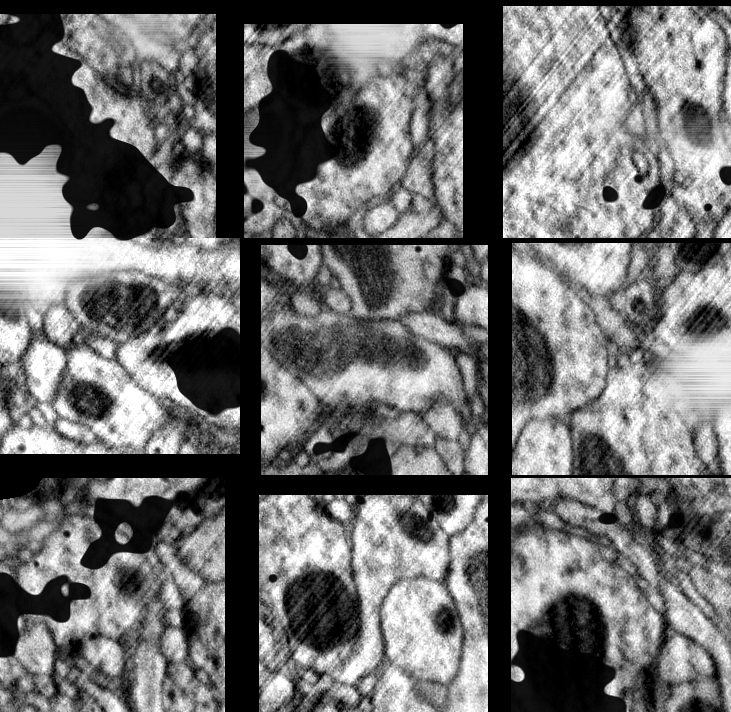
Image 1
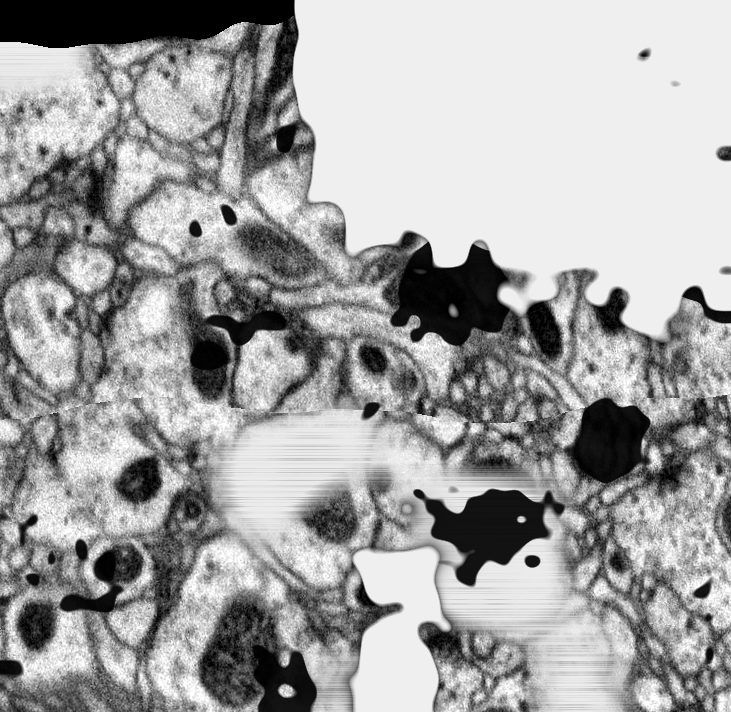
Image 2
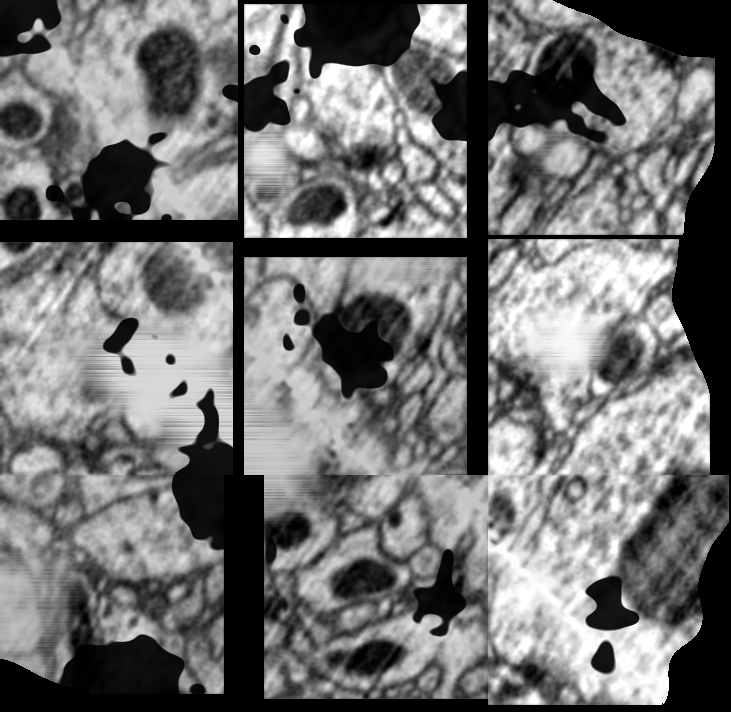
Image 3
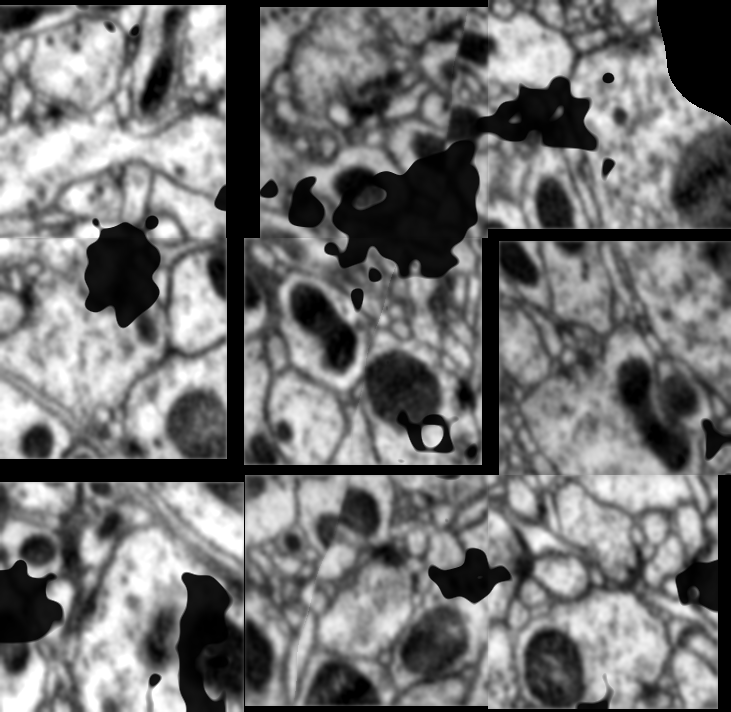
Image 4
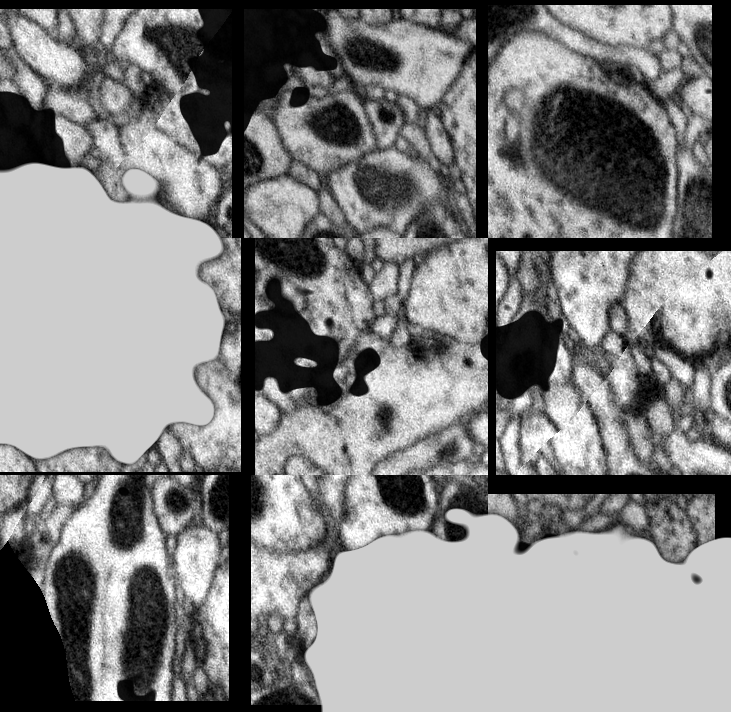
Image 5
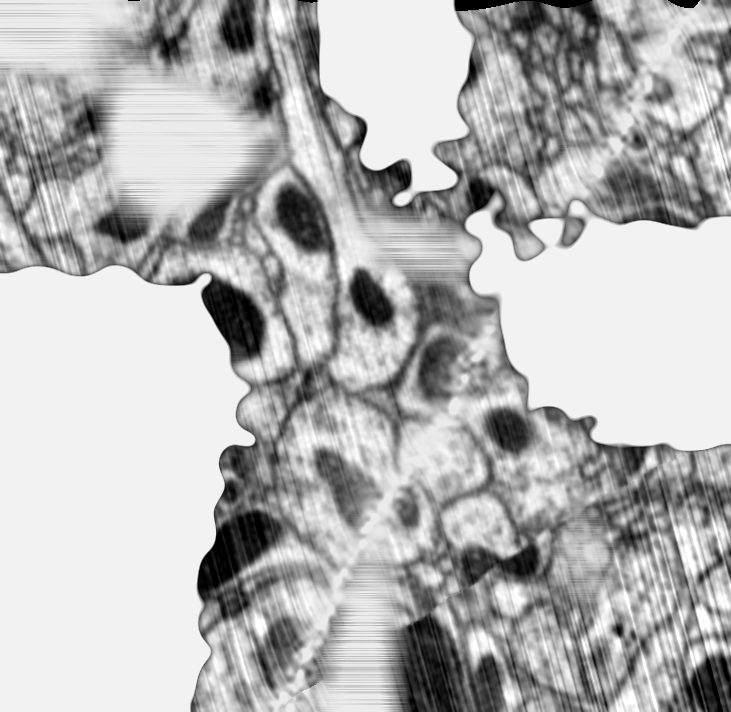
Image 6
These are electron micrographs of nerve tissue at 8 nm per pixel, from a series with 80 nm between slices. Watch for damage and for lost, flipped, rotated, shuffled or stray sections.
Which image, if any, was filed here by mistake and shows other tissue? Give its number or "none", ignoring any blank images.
none

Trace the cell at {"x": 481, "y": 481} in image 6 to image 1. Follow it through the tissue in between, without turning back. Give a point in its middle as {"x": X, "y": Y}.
{"x": 420, "y": 634}

